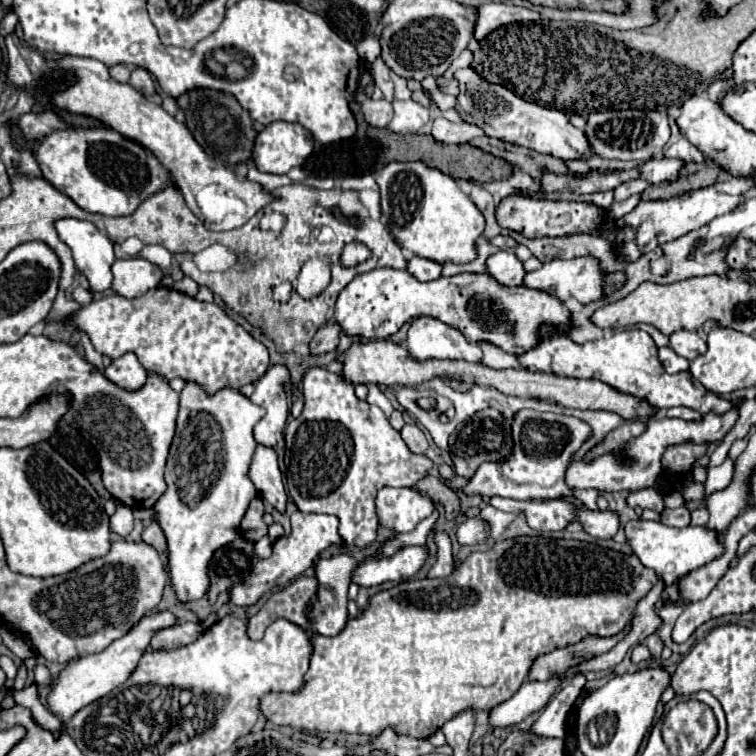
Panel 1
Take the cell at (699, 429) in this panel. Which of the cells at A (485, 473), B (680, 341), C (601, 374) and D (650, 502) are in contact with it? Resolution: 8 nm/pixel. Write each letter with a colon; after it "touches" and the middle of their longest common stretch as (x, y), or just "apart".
A: touches (577, 488)
B: apart
C: touches (718, 412)
D: touches (642, 488)

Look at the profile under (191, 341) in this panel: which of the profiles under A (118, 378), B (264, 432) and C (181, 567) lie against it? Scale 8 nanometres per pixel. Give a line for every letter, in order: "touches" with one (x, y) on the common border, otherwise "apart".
A: touches (136, 357)
B: touches (262, 376)
C: touches (209, 393)

